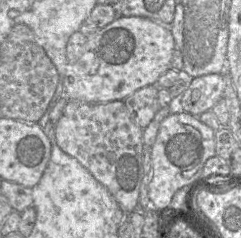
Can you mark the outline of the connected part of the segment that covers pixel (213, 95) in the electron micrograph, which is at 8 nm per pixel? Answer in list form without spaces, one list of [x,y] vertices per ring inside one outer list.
[[[222,73],[194,77],[176,103],[178,108],[199,116],[211,110],[223,98],[225,79]]]

